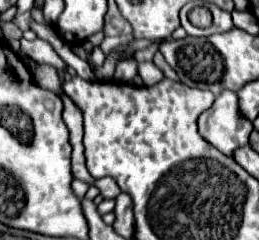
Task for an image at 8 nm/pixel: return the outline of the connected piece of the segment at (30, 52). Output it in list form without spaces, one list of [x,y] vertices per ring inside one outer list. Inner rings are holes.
[[[20,40],[20,44],[22,44],[22,48],[20,48],[20,52],[26,56],[26,58],[30,58],[30,60],[34,60],[34,62],[44,62],[44,64],[52,64],[52,66],[56,66],[58,70],[66,70],[68,66],[66,66],[66,62],[54,52],[54,48],[48,44],[48,42],[44,42],[44,40],[32,40],[32,42],[28,42],[28,40]]]

